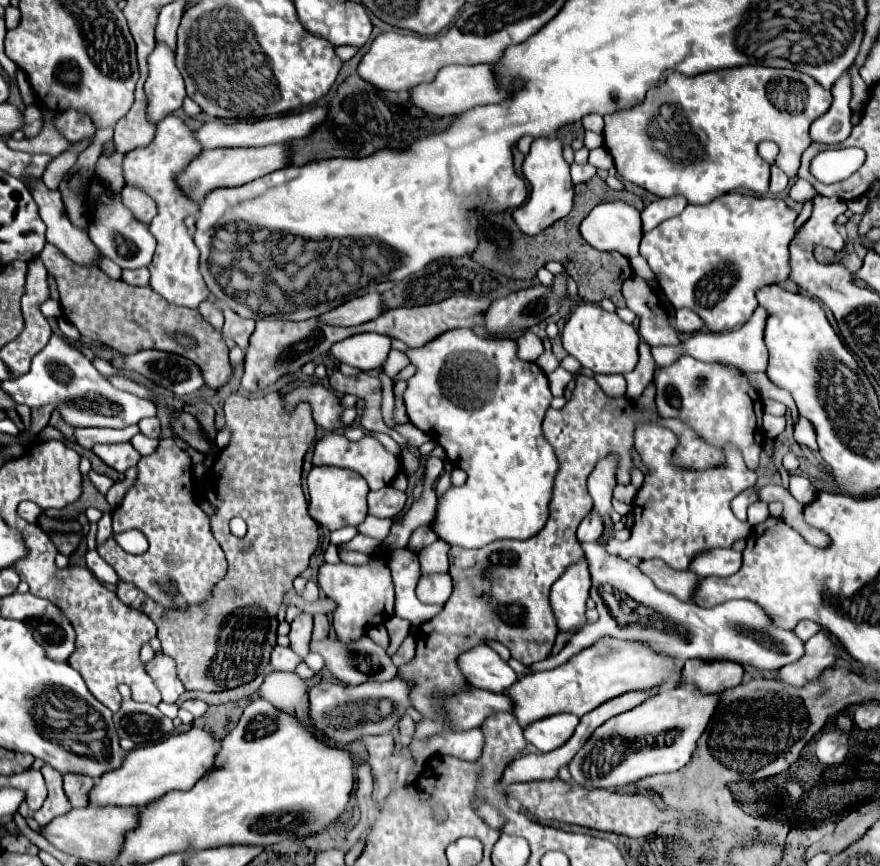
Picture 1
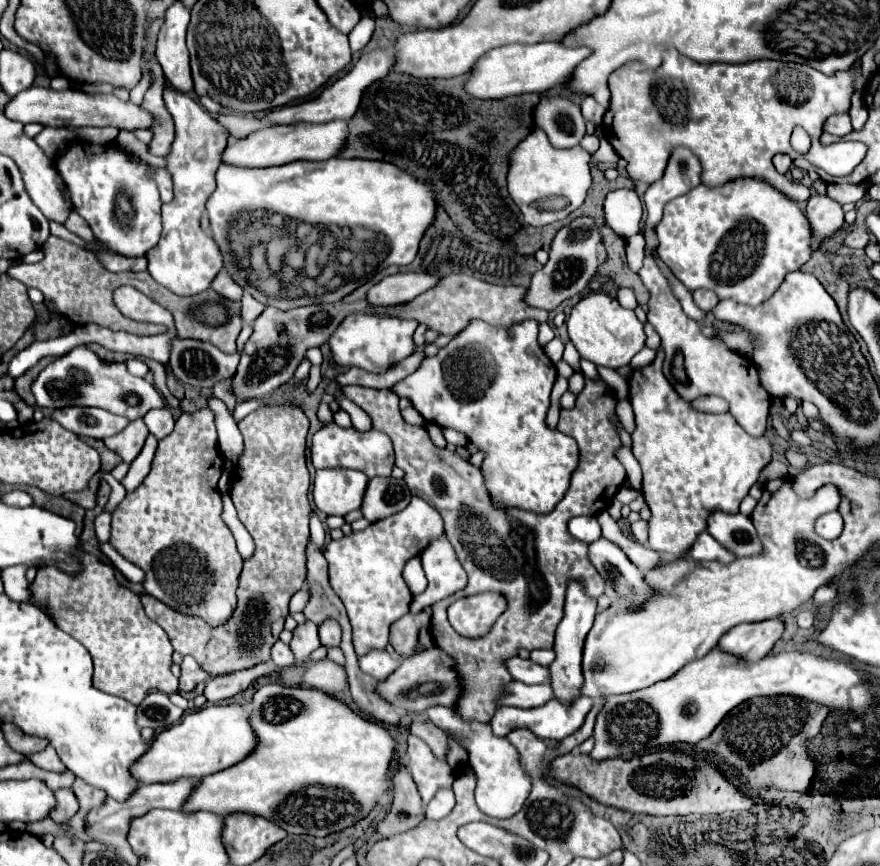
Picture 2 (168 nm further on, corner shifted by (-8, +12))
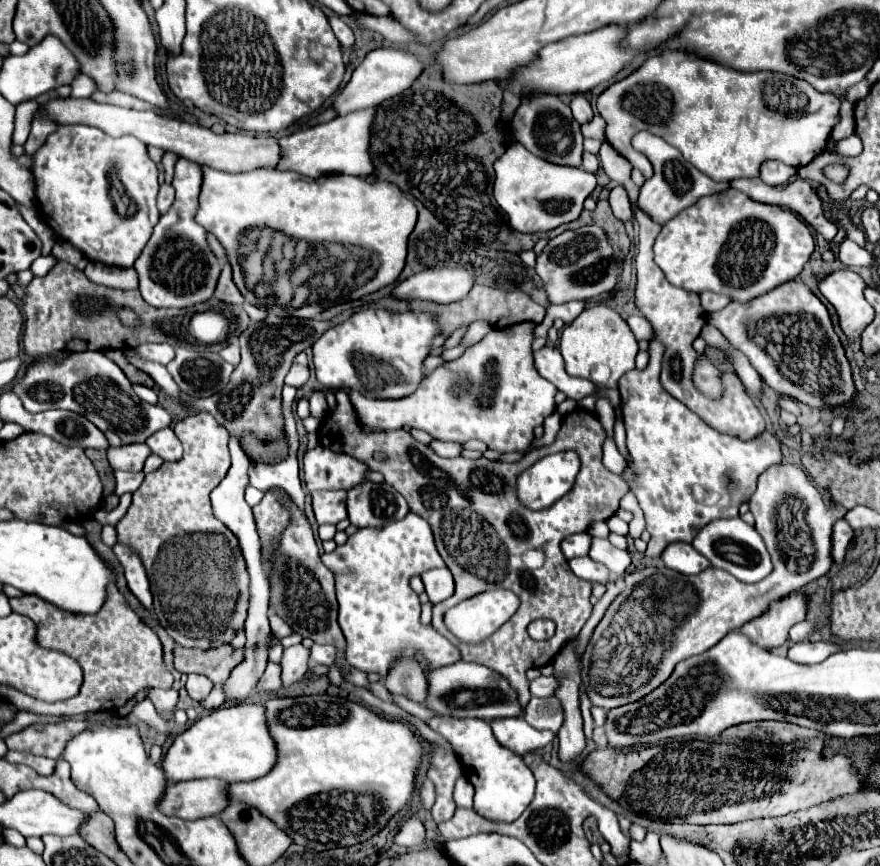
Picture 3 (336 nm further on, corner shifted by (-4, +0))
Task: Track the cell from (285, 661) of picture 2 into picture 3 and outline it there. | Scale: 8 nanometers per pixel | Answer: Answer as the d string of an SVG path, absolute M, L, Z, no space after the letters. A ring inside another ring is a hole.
M268 663L262 679L258 681L254 693L258 691L276 691L280 689L280 665L278 663Z

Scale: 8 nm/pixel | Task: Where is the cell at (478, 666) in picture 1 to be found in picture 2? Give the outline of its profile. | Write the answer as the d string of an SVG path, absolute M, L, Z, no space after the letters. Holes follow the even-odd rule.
M510 657L504 661L506 669L510 671L510 675L516 679L516 681L522 681L522 683L546 683L550 679L550 671L548 667L542 667L542 665L536 665L534 661L530 659L520 659L520 657Z

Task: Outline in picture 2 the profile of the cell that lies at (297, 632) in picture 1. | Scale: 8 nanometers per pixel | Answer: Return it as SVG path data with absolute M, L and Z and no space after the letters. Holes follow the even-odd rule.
M304 621L294 629L294 637L290 641L290 647L296 655L296 661L302 663L308 659L308 655L320 647L318 639L318 625L312 625L312 621Z

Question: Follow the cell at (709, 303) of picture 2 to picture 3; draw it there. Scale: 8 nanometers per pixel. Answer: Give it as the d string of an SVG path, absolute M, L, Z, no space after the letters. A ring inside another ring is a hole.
M704 291L702 295L702 307L712 313L712 311L720 311L730 303L730 297L724 293L712 293L712 291Z

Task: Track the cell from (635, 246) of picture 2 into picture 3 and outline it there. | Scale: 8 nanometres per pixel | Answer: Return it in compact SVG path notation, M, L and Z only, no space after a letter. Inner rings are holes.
M632 315L632 317L628 317L628 325L630 325L630 329L638 341L652 341L654 331L652 331L652 325L646 317Z

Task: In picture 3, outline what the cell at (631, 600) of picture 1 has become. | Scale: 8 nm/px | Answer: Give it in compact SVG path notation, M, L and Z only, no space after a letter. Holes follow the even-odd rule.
M590 557L570 559L568 565L570 565L572 573L574 573L576 577L584 579L584 581L598 581L598 583L604 583L604 585L606 585L606 583L612 579L612 573L610 573L604 565L592 561Z

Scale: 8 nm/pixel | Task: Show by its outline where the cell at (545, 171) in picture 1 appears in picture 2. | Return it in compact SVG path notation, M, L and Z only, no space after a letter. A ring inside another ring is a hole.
M534 129L510 155L510 171L508 171L508 193L518 209L522 211L524 219L532 227L544 227L554 221L562 221L568 217L574 209L578 209L584 199L586 191L592 183L590 175L590 153L586 153L582 147L570 147L570 149L556 149L548 141L548 135L542 129ZM548 197L564 197L566 207L560 211L548 211L542 209L540 203Z

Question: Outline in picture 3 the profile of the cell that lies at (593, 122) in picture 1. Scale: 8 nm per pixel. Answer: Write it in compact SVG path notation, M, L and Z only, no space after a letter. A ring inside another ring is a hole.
M576 95L572 101L570 101L570 109L574 113L574 119L578 123L588 123L592 121L592 107L590 103L582 97L582 95Z

